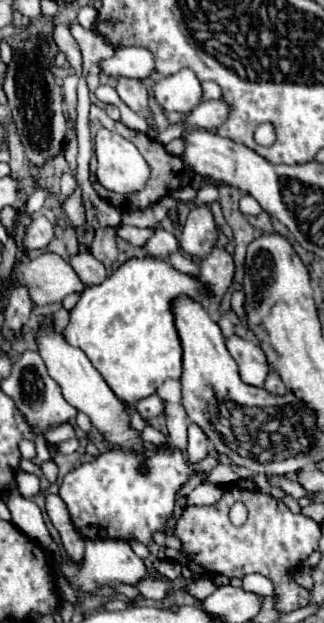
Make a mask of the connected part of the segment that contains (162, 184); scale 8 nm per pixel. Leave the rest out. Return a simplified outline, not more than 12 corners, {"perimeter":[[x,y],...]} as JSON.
{"perimeter":[[116,122],[116,132],[136,144],[152,168],[144,190],[104,198],[128,212],[154,206],[188,186],[194,172],[180,156],[142,132]]}

